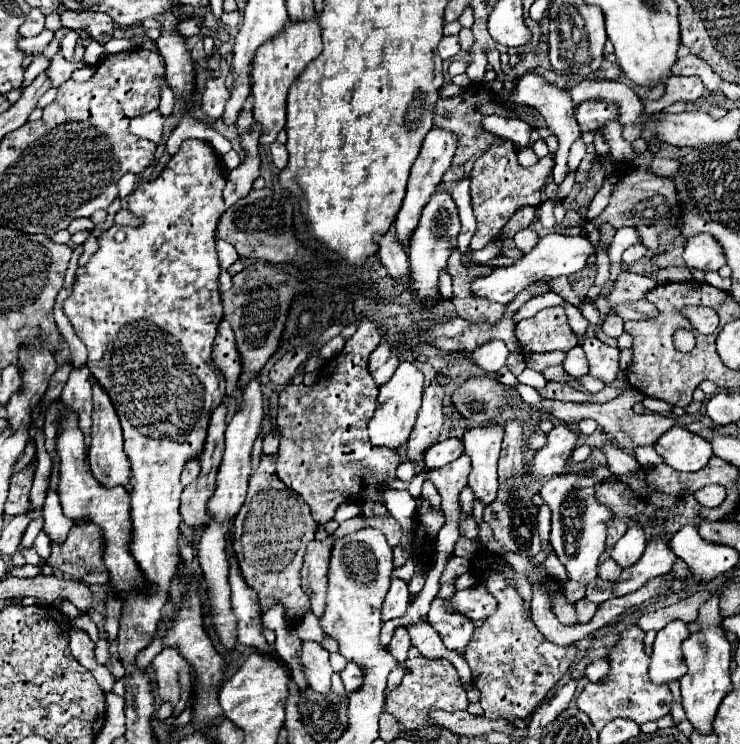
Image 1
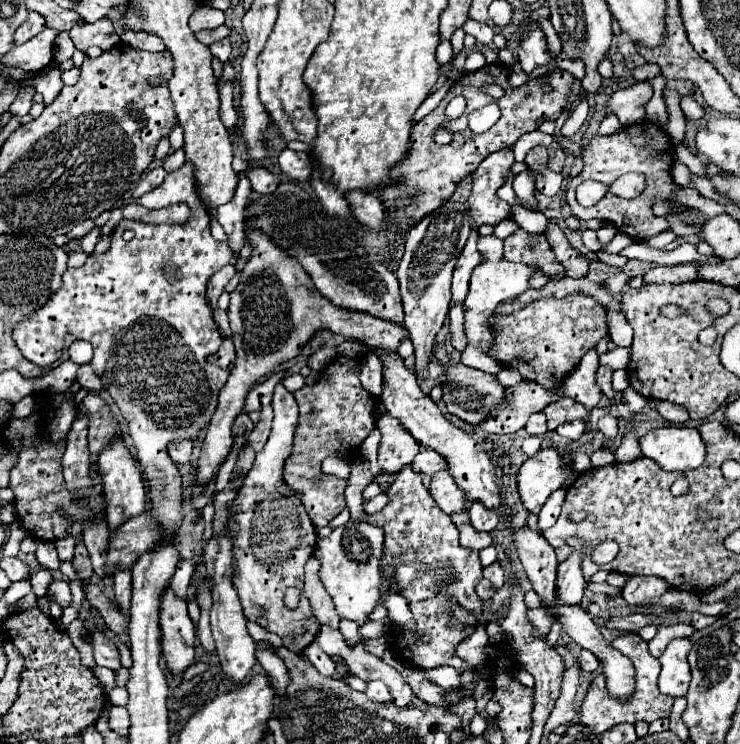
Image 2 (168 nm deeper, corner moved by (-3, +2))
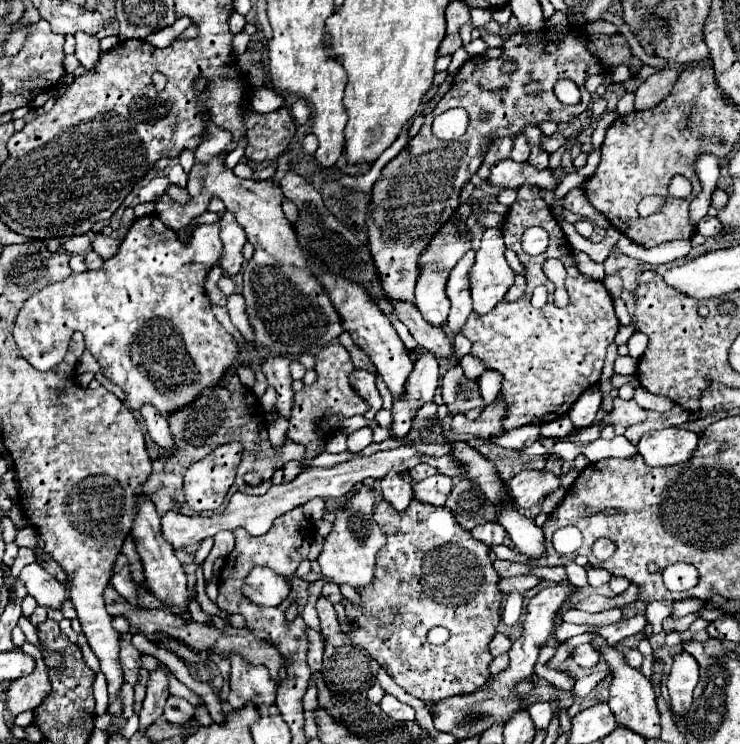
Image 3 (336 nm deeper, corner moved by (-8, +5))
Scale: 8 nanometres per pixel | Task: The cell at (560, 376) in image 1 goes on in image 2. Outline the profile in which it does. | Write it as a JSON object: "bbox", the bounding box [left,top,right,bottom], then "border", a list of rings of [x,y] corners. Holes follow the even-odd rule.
{"bbox":[597,367,617,401],"border":[[[599,367],[599,371],[597,371],[597,385],[605,393],[605,397],[613,401],[615,395],[617,395],[617,391],[611,387],[611,375],[613,375],[611,367]]]}

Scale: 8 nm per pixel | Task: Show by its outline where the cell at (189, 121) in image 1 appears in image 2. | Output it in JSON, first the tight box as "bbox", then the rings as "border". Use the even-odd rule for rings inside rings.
{"bbox":[163,149,185,171],"border":[[[183,149],[173,151],[173,153],[163,161],[163,169],[165,169],[165,171],[177,171],[177,169],[183,167],[183,161],[185,161],[185,153],[183,153]]]}

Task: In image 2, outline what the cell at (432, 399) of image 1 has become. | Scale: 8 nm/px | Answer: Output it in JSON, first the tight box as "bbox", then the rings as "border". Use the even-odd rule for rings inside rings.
{"bbox":[367,465,485,673],"border":[[[407,465],[395,481],[387,487],[385,495],[389,497],[387,505],[371,515],[367,523],[377,525],[385,533],[383,543],[383,587],[381,593],[389,591],[391,585],[399,587],[399,593],[407,599],[409,609],[413,613],[415,631],[411,629],[389,629],[389,649],[403,663],[411,663],[419,669],[435,669],[441,665],[451,665],[457,673],[473,669],[467,661],[463,661],[455,649],[461,641],[465,641],[473,627],[451,627],[447,623],[447,611],[443,611],[443,599],[451,595],[451,599],[459,599],[467,611],[475,611],[475,615],[483,615],[485,603],[475,595],[475,585],[483,579],[479,551],[467,549],[459,543],[459,531],[451,517],[439,511],[437,503],[431,499],[429,491],[421,483],[423,473],[415,473],[411,465]],[[431,635],[429,643],[419,641],[417,637]]]}

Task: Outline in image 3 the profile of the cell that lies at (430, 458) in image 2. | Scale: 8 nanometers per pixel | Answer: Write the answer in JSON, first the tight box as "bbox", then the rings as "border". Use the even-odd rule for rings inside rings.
{"bbox":[410,464,438,480],"border":[[[418,464],[418,466],[414,466],[412,470],[410,470],[410,476],[414,478],[414,480],[424,480],[424,478],[428,478],[428,476],[432,476],[432,474],[436,474],[438,470],[434,468],[434,466],[428,466],[428,464]]]}

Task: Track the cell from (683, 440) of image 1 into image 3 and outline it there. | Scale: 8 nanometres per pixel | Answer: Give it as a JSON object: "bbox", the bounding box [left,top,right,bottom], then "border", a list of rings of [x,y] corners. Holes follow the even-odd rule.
{"bbox":[638,428,700,466],"border":[[[684,428],[652,430],[652,432],[644,434],[642,440],[638,442],[638,454],[642,454],[646,464],[650,464],[650,466],[674,466],[674,464],[682,464],[684,460],[692,458],[692,454],[698,450],[698,440],[700,440],[698,434],[684,430]]]}

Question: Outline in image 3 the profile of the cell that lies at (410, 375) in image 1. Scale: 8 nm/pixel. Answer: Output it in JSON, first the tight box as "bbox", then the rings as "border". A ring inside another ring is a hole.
{"bbox":[380,472,414,512],"border":[[[388,472],[380,480],[380,488],[382,488],[384,500],[388,500],[398,512],[406,510],[408,504],[410,504],[410,500],[412,500],[412,496],[414,496],[412,486],[404,480],[402,472]]]}

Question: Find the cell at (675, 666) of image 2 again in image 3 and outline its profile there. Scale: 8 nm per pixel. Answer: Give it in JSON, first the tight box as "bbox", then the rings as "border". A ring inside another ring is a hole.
{"bbox":[666,650,698,716],"border":[[[682,650],[674,656],[672,670],[666,680],[670,702],[672,702],[672,712],[676,716],[684,716],[688,712],[696,684],[698,684],[698,664],[686,650]]]}

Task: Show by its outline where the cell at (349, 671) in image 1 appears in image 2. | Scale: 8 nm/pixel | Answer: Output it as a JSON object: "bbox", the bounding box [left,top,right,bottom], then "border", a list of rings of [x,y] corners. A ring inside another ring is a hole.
{"bbox":[365,681,393,703],"border":[[[369,681],[365,695],[375,703],[393,703],[393,697],[383,681]]]}

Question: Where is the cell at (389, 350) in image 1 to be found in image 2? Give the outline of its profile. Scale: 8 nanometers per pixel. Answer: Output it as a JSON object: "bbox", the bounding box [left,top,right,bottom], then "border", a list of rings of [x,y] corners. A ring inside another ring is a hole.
{"bbox":[359,351,383,397],"border":[[[373,351],[367,353],[367,357],[363,361],[363,367],[361,367],[361,373],[359,373],[359,379],[361,379],[361,385],[373,397],[381,395],[381,389],[383,389],[383,365],[381,365],[379,357]]]}

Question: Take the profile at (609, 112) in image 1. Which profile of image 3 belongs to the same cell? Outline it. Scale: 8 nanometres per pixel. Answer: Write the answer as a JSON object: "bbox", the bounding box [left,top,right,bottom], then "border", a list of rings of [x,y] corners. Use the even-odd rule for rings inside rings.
{"bbox":[634,68,680,110],"border":[[[664,68],[652,76],[648,76],[634,92],[634,104],[638,110],[650,110],[658,106],[672,90],[676,76],[680,72],[674,68]]]}

